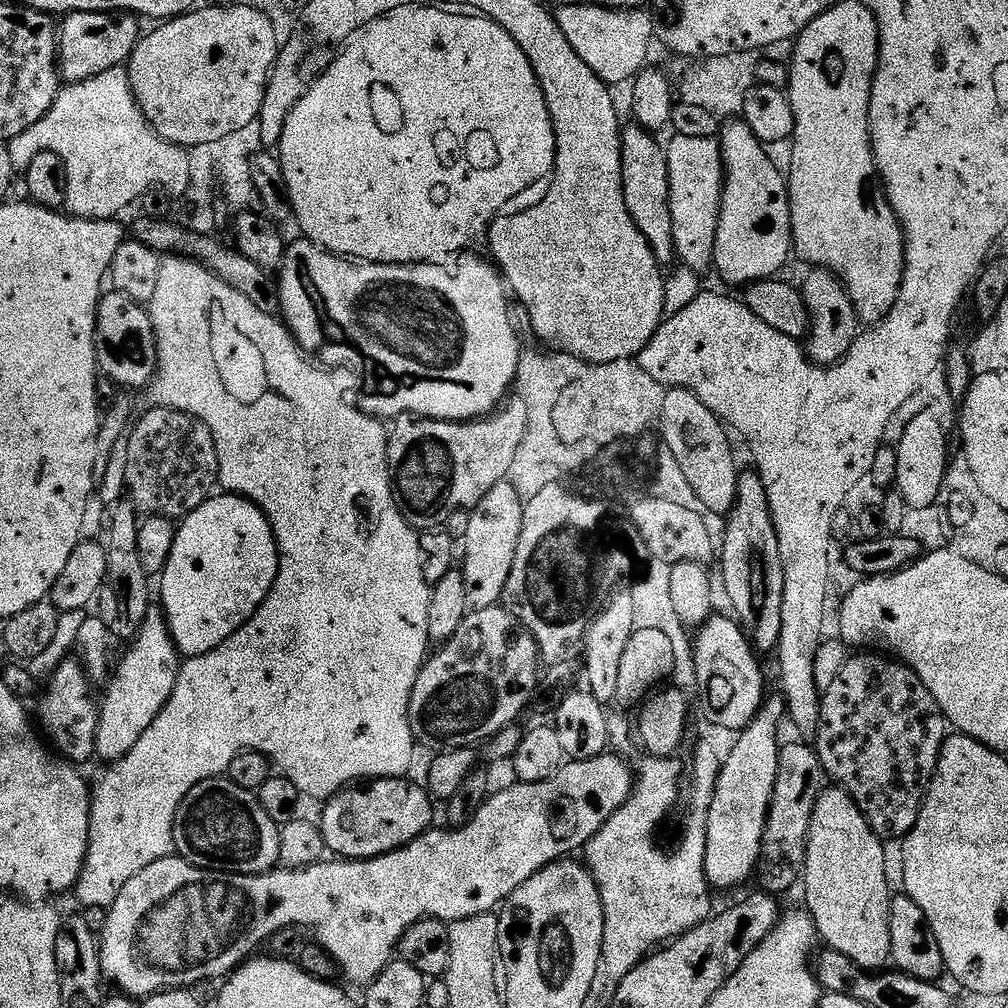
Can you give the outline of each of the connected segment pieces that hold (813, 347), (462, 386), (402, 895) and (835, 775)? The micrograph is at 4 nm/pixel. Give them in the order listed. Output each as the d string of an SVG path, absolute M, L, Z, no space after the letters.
M816 268L802 283L804 301L812 316L812 326L806 337L806 355L814 364L827 366L836 364L854 346L862 331L862 321L848 293L848 287L835 272L827 268Z
M307 238L299 239L300 240L294 241L293 244L291 241L291 243L285 247L284 261L281 262L278 269L278 287L280 290L280 311L282 313L282 319L284 323L288 325L288 331L296 337L296 342L304 353L311 354L315 357L325 369L337 370L336 368L341 368L342 371L349 372L354 379L360 380L360 400L358 399L358 407L364 415L377 417L384 422L392 422L402 416L415 416L425 420L455 420L457 422L467 422L487 417L489 414L497 411L497 409L505 403L506 397L509 395L507 392L510 391L511 388L513 390L514 385L517 383L517 372L522 365L522 353L520 354L520 336L516 333L515 326L512 325L511 314L508 313L508 300L510 301L510 293L504 283L504 277L500 275L495 263L489 262L487 259L484 261L480 256L467 254L463 259L463 263L460 263L458 278L453 278L453 276L449 276L449 271L447 269L442 269L441 267L435 268L435 266L382 266L381 264L353 262L345 257L335 256L333 252L324 251L324 249L320 248L317 244L312 243L312 241Z
M605 754L589 760L573 760L565 763L564 767L560 769L560 773L546 782L534 782L533 784L512 782L509 788L504 788L501 792L493 791L481 808L477 810L473 819L460 829L445 830L443 827L441 827L442 829L433 827L431 830L423 832L417 840L410 841L406 846L376 856L372 860L328 858L309 868L273 870L263 872L260 876L238 876L227 872L196 868L189 860L182 860L176 854L162 858L158 862L150 862L150 866L146 866L146 870L134 874L134 878L130 878L130 882L126 882L126 886L122 886L122 894L118 894L118 898L114 898L112 907L107 909L106 930L98 936L100 965L104 971L104 979L111 983L113 980L120 987L117 989L129 998L137 998L136 996L147 998L169 990L188 990L193 987L191 984L200 984L203 980L216 980L219 976L224 978L235 972L255 953L252 951L263 940L264 943L271 941L273 934L278 930L313 928L316 931L315 943L322 945L334 957L342 976L345 976L352 984L370 985L382 974L382 970L386 970L386 966L392 963L400 947L400 939L406 934L406 930L410 930L410 926L429 918L451 922L474 918L478 914L486 914L487 912L495 913L501 907L502 902L507 900L510 894L514 894L514 890L518 890L518 886L522 886L522 882L526 882L531 876L538 874L547 864L555 864L556 861L565 859L569 854L576 854L572 852L578 851L579 848L581 851L588 845L592 836L598 834L598 830L602 830L602 826L607 820L631 798L633 783L633 769L620 756Z
M856 654L849 658L842 666L842 670L838 673L838 678L834 678L834 683L828 688L823 689L820 698L820 721L816 723L814 729L814 735L816 735L814 747L824 767L825 777L833 785L845 788L848 791L850 798L854 798L858 810L862 810L862 814L868 819L876 835L885 842L891 842L891 840L900 842L903 841L909 830L918 822L920 807L924 805L924 796L928 792L928 787L932 784L936 767L940 761L940 751L949 732L950 725L944 718L944 712L938 706L934 694L930 694L930 690L926 690L922 678L914 669L908 667L903 662L897 662L892 658L885 658L880 654Z

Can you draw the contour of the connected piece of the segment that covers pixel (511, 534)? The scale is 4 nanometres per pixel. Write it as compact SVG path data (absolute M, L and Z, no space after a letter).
M509 482L494 486L482 502L471 509L470 530L462 541L462 571L466 598L473 609L499 605L504 598L506 582L514 566L514 554L518 550L518 538L522 534L526 501Z

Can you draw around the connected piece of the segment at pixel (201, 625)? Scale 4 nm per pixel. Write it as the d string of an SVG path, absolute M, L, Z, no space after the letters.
M213 495L205 499L203 504L197 504L181 519L185 519L184 521L179 521L174 550L170 550L170 558L164 571L158 576L158 600L164 617L168 619L172 641L184 658L201 656L222 646L222 642L226 642L240 627L247 624L248 619L260 609L262 602L270 594L280 569L280 551L276 549L276 536L264 516L264 511L243 496L219 495Z

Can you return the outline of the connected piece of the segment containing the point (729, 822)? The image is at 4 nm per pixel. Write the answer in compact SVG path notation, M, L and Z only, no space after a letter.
M769 695L759 714L749 722L748 727L735 737L736 745L732 753L723 757L716 793L712 795L710 810L708 811L708 825L706 826L706 878L713 889L736 888L744 884L748 879L753 879L760 862L760 847L764 837L764 827L768 821L768 811L772 805L774 786L778 778L778 766L780 765L780 750L782 740L776 737L776 727L786 716L786 701L783 695Z

